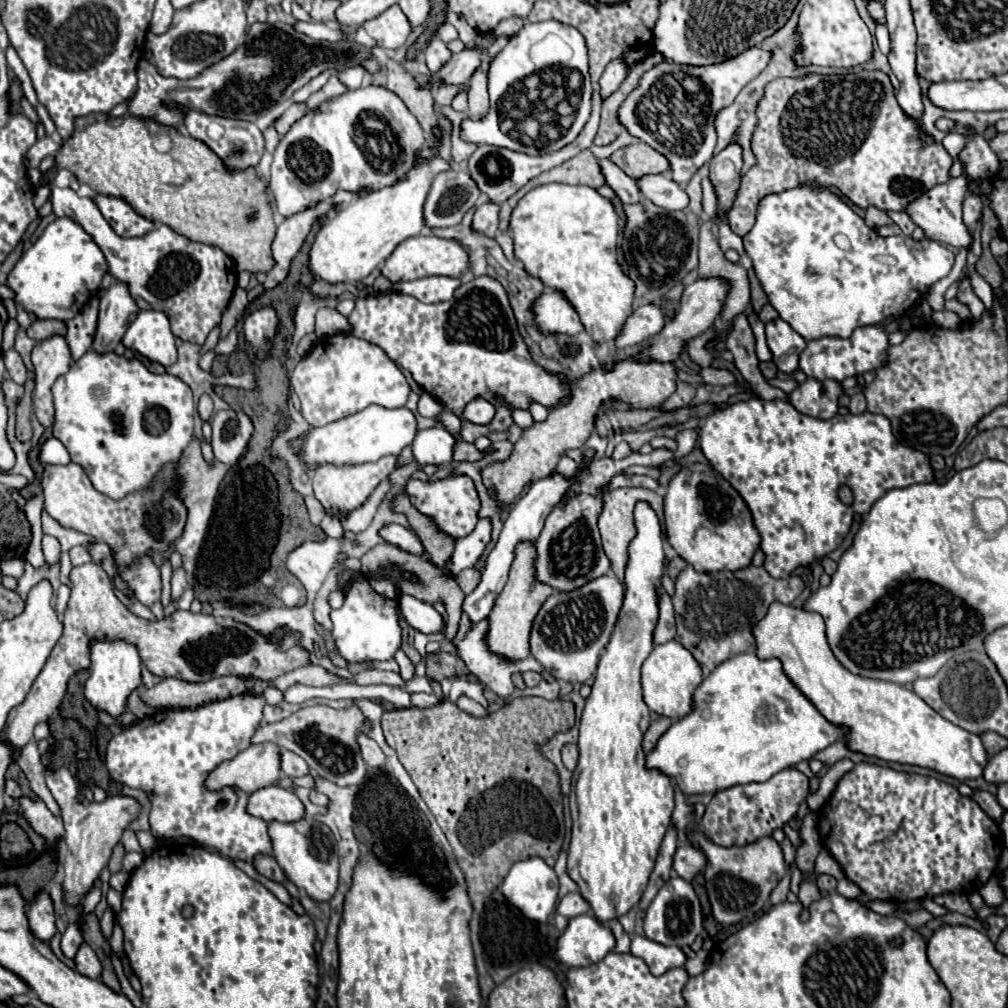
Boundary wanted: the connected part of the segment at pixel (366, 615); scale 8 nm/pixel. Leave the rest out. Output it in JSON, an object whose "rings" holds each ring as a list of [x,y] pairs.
{"rings":[[[373,576],[355,578],[345,592],[345,604],[339,610],[331,610],[333,640],[339,654],[349,664],[365,664],[369,660],[391,660],[395,650],[401,648],[401,626],[397,616],[399,594],[395,580],[373,580]]]}

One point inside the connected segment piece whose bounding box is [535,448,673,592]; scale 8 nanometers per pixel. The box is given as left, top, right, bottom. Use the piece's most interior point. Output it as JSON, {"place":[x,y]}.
{"place":[570,553]}

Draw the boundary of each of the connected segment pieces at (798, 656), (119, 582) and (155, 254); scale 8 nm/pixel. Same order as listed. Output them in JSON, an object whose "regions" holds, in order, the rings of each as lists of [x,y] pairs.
{"regions":[[[[781,602],[771,604],[753,634],[757,636],[759,658],[779,658],[785,674],[815,708],[829,722],[849,728],[847,744],[851,750],[885,762],[931,768],[961,782],[983,774],[987,752],[977,734],[951,724],[905,686],[885,680],[867,680],[843,668],[827,644],[825,622],[815,612],[805,612],[803,608],[785,606]]],[[[69,462],[67,466],[47,466],[43,472],[41,486],[45,496],[45,512],[49,512],[49,516],[53,516],[67,528],[79,530],[111,546],[117,572],[113,576],[113,584],[127,598],[133,598],[133,592],[127,582],[119,576],[119,572],[127,570],[139,556],[145,556],[149,552],[167,552],[173,542],[183,534],[187,522],[187,506],[179,496],[181,480],[177,476],[177,464],[165,464],[155,474],[149,488],[127,494],[121,500],[113,500],[97,492],[83,466],[75,462]]],[[[53,186],[51,206],[55,216],[73,216],[73,220],[77,220],[77,224],[93,236],[109,262],[109,272],[117,280],[125,280],[129,284],[129,290],[141,310],[165,312],[177,338],[203,346],[209,330],[213,330],[213,324],[221,320],[237,282],[235,264],[233,260],[225,260],[229,258],[225,252],[187,240],[169,226],[151,230],[143,238],[121,238],[101,216],[97,204],[91,198],[79,198],[71,188]]]]}

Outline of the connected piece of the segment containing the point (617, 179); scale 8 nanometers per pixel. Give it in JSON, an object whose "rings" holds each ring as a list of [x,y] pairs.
{"rings":[[[609,158],[601,160],[601,170],[605,172],[607,184],[617,192],[623,204],[637,204],[641,200],[641,190],[633,178],[629,178],[621,168],[617,168]]]}

